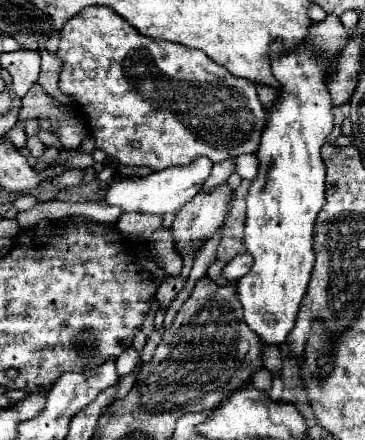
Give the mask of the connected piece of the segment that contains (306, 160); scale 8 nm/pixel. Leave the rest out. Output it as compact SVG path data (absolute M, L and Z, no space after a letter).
M327 16L323 22L315 22L309 30L305 44L289 54L279 54L279 40L271 44L271 66L273 76L281 84L277 102L269 112L269 126L265 126L261 136L261 146L257 150L257 160L261 164L257 178L253 180L247 194L247 224L245 224L245 244L253 256L253 268L237 282L239 300L245 310L247 326L259 336L267 346L281 346L287 340L287 334L293 330L301 300L307 292L311 270L315 264L313 238L317 214L325 204L325 164L321 160L321 146L327 142L327 136L333 128L333 106L327 90L327 70L331 68L333 58L345 46L349 30L341 24L337 16Z

